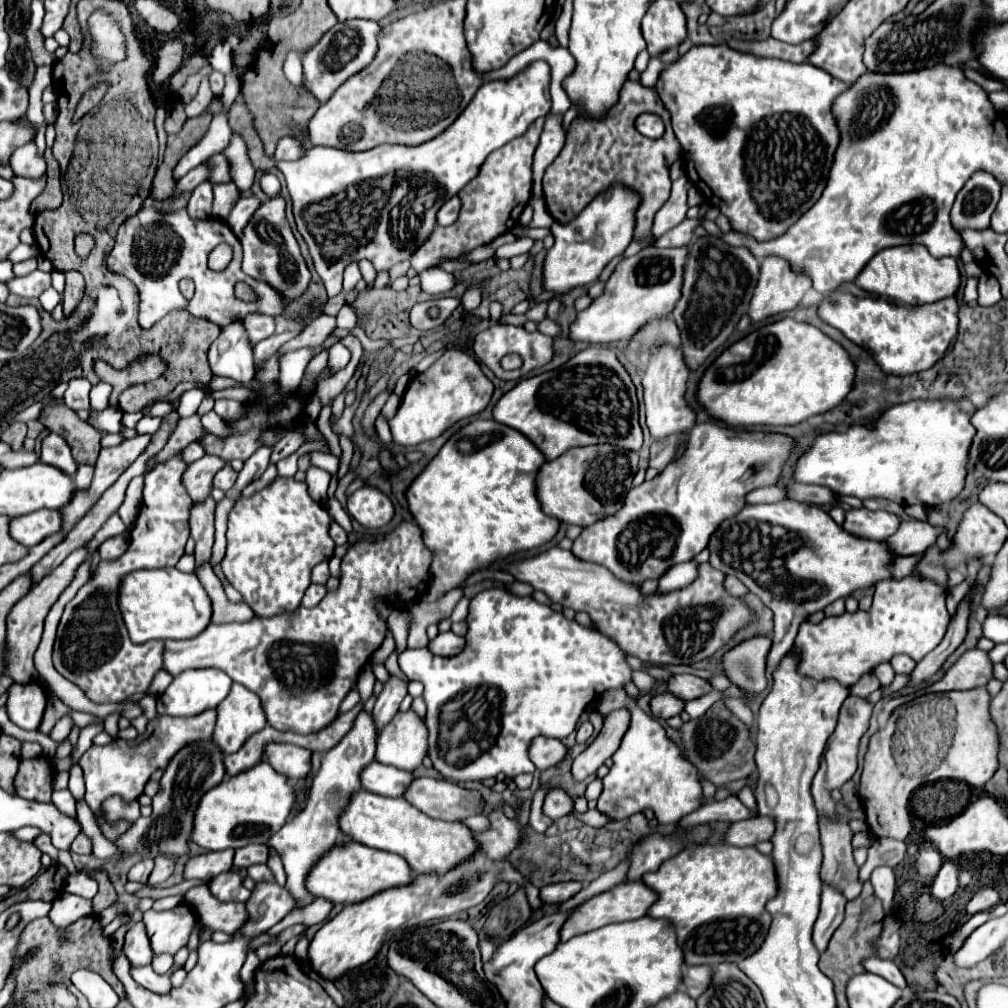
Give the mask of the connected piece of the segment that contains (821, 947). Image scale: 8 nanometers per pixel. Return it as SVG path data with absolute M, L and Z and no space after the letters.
M823 887L821 913L819 913L817 923L813 927L813 943L819 953L823 953L827 949L827 943L833 937L835 929L843 923L845 903L847 901L839 895L839 891L831 891L829 887Z

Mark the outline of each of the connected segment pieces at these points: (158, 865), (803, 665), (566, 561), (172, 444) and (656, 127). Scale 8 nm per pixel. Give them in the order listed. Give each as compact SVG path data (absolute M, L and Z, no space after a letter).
M163 855L155 857L155 867L153 867L153 873L149 875L149 885L155 887L155 885L163 883L163 881L173 873L173 867L175 867L173 859L163 857Z
M915 573L899 581L881 581L875 587L869 611L825 617L817 625L801 624L793 645L797 653L802 654L797 670L802 675L815 675L815 679L831 675L841 683L855 685L861 675L897 653L905 653L919 661L941 643L947 631L949 613L945 609L945 597L947 587Z
M551 547L539 555L525 557L521 561L511 561L505 565L505 571L515 577L515 581L531 585L535 591L543 591L553 603L559 603L563 607L573 609L575 613L585 611L595 627L613 643L617 643L625 653L639 657L641 661L651 663L665 663L665 665L689 665L703 661L711 657L733 633L737 633L741 627L745 627L751 619L749 607L739 599L731 597L727 591L723 591L723 579L725 575L721 571L715 571L709 563L703 563L699 567L699 577L685 589L673 591L667 595L649 595L643 597L641 589L635 585L619 583L619 579L611 577L605 567L583 563L571 555L571 551L563 551L559 547Z
M197 415L193 417L187 417L187 419L181 419L171 435L171 439L167 441L165 449L157 455L157 459L153 459L153 463L157 463L159 459L167 459L169 451L175 451L175 449L185 449L189 443L195 443L195 441L201 441L207 437L207 429L201 425L201 419Z
M641 113L635 119L635 127L637 127L637 131L641 135L645 135L649 139L657 139L657 137L663 135L663 121L655 113Z

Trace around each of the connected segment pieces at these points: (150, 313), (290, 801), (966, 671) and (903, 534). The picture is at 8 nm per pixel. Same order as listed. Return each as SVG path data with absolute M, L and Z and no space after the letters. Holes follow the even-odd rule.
M141 207L119 227L117 241L113 251L109 253L107 265L109 271L119 275L123 275L123 267L127 267L127 279L139 291L139 325L143 329L153 327L161 317L165 317L173 309L189 309L195 317L203 317L219 327L227 327L235 321L243 321L249 313L263 313L271 317L285 315L291 305L277 289L243 273L241 243L227 221L219 217L191 219L187 209L159 211L155 207ZM219 243L229 243L235 249L235 255L231 265L225 271L217 273L207 267L207 257L211 249ZM183 277L191 277L195 283L195 297L191 301L183 299L183 295L179 293L179 281ZM237 281L251 285L253 291L259 295L259 301L239 301L233 293Z
M259 763L247 771L225 777L201 797L193 815L191 841L207 851L221 851L229 847L239 849L251 843L265 843L283 827L295 803L295 791L287 785L287 777L279 775L269 763Z
M971 649L965 651L937 683L925 687L923 693L937 693L937 691L951 691L951 689L965 691L965 689L985 687L991 677L993 677L993 663L989 661L987 651Z
M903 521L899 531L887 539L895 555L917 555L935 545L943 527L935 527L927 521Z

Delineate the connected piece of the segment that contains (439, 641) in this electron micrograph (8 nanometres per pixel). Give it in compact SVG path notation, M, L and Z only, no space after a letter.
M447 631L447 633L439 633L435 639L429 641L427 649L439 657L453 657L453 655L459 655L459 651L463 651L465 647L465 639L455 635L453 631Z

